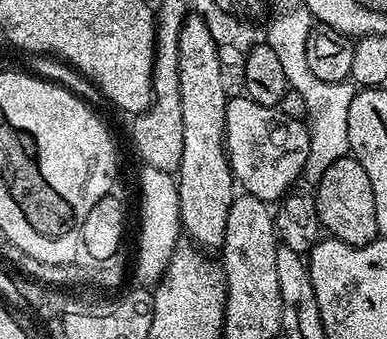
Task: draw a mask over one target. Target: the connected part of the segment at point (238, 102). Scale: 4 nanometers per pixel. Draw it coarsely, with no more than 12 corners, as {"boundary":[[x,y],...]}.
{"boundary":[[249,97],[226,106],[236,181],[268,204],[302,177],[310,131]]}

